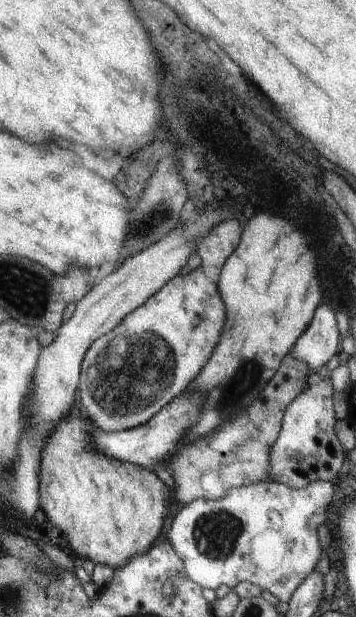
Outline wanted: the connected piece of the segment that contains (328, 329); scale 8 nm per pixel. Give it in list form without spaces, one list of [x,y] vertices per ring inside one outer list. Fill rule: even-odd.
[[[328,304],[317,306],[313,320],[308,328],[298,337],[290,352],[298,359],[307,362],[311,372],[311,381],[316,379],[317,371],[326,364],[334,354],[338,354],[340,336],[336,314]]]

